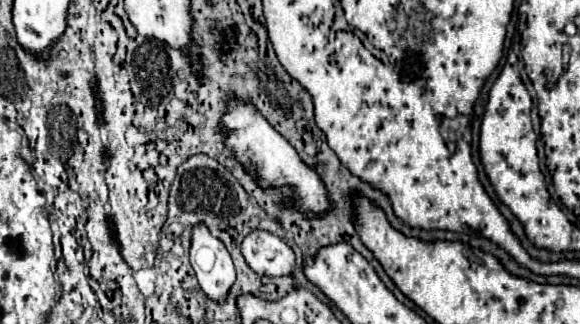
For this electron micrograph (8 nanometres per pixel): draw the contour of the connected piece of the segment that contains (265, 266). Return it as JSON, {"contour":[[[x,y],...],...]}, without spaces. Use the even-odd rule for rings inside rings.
{"contour":[[[263,230],[251,232],[241,244],[243,256],[253,272],[267,276],[293,276],[295,254],[279,236]]]}

